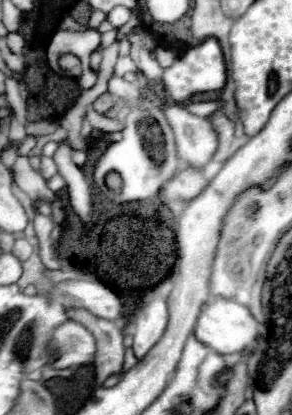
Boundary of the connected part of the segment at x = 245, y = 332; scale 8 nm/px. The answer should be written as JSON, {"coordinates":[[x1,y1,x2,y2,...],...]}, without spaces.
{"coordinates":[[213,298,203,306,199,314,199,320,195,324,195,338,223,356,241,352,245,346,257,340,257,320,243,304,235,300,227,300,227,298]]}

